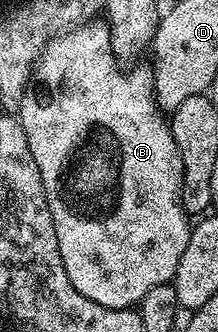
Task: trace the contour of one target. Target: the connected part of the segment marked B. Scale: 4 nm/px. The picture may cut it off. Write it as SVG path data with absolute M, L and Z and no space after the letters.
M86 20L81 24L75 24L55 35L43 46L41 54L32 66L32 81L23 91L22 100L16 107L16 117L24 128L28 148L32 148L32 160L36 160L36 168L40 168L40 180L44 184L44 196L52 212L56 240L60 244L60 256L64 260L64 272L68 272L68 280L72 280L80 296L88 296L88 300L104 304L104 308L125 310L137 307L144 292L156 288L156 284L173 283L180 256L188 246L192 226L191 223L186 223L188 215L182 206L182 157L176 148L176 140L170 131L167 115L158 107L154 98L154 79L151 71L130 70L125 74L118 67L119 59L110 47L109 25L105 21L96 21L98 20Z

